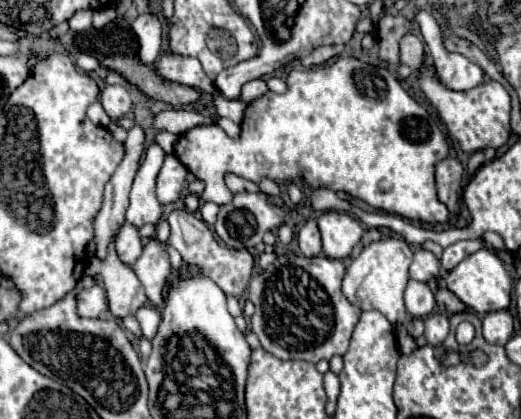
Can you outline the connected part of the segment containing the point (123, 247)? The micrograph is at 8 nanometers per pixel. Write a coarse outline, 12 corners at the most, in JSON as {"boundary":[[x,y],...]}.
{"boundary":[[121,227],[115,251],[125,265],[133,265],[143,251],[137,227]]}

